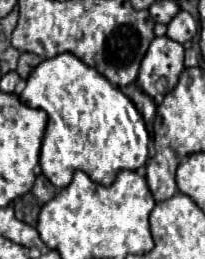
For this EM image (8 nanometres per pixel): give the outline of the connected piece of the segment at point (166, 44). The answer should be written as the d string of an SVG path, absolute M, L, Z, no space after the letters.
M167 36L155 38L141 62L137 84L151 98L161 98L175 88L183 68L183 46Z

